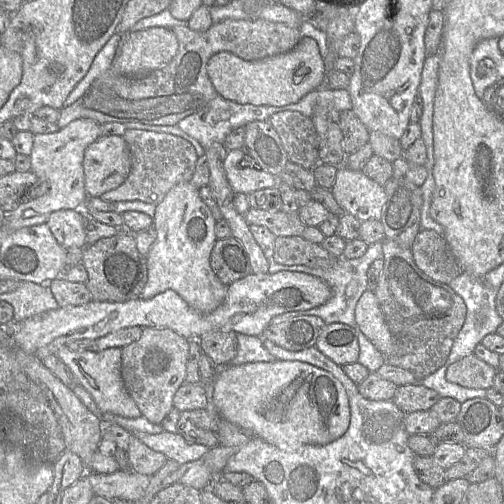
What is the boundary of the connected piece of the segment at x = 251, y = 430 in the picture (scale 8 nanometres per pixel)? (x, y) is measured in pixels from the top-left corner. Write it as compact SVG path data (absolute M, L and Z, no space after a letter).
M275 360L231 366L215 383L214 403L220 415L250 435L285 451L304 445L325 445L341 437L350 423L349 399L342 383L331 373L306 362Z

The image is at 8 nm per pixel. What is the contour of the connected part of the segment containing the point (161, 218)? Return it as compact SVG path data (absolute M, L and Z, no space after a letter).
M190 182L173 187L156 206L153 225L157 238L147 255L148 279L140 298L148 300L171 289L201 313L217 309L227 296L228 286L217 278L210 263L211 252L218 239L216 222L211 210L200 198L198 188Z

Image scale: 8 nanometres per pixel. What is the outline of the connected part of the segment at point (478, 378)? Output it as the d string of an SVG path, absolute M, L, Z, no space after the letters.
M470 354L452 363L446 370L445 377L449 382L474 389L489 389L497 369Z

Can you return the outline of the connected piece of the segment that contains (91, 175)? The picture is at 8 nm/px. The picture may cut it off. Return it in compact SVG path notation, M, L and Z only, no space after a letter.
M100 136L91 143L84 154L83 169L87 197L100 197L103 193L118 188L131 170L131 154L123 136Z

